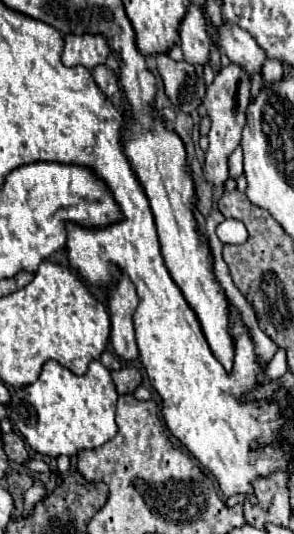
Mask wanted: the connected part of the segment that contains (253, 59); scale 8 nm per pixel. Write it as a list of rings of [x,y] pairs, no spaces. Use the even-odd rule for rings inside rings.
[[[222,23],[218,27],[218,41],[230,61],[238,61],[238,65],[242,65],[250,75],[260,73],[266,53],[258,49],[258,43],[250,37],[248,31],[234,23]]]

